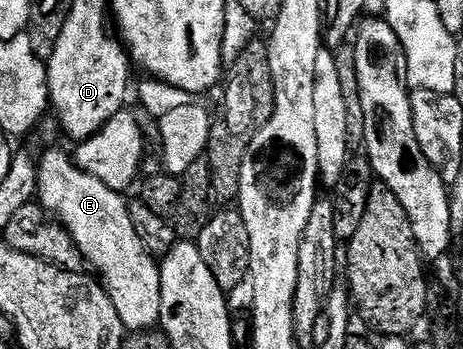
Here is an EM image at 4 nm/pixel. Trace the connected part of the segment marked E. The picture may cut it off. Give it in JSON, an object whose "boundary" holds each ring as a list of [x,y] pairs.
{"boundary":[[[49,149],[37,163],[36,200],[73,236],[84,264],[95,271],[126,330],[152,330],[161,319],[161,266],[139,239],[120,192],[80,168],[69,153]]]}

